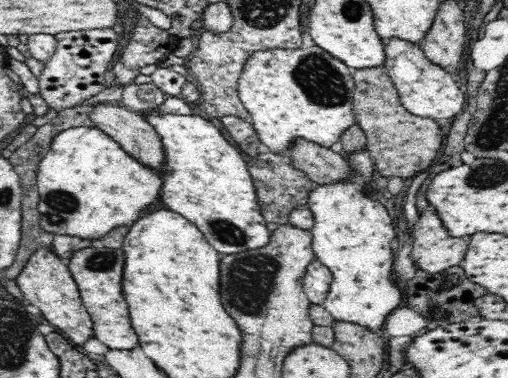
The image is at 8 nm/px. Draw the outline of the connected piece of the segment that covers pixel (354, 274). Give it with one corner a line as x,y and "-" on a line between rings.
364,146
359,151
344,156
353,173
349,179
332,184
314,184
307,199
307,207
313,212
312,248
317,260
333,274
329,293
322,305
334,320
360,324
379,333
386,317
400,306
402,292
392,278
394,256
390,250
397,234
392,218
382,202
366,195
366,188
374,186
372,174
376,172
374,159

